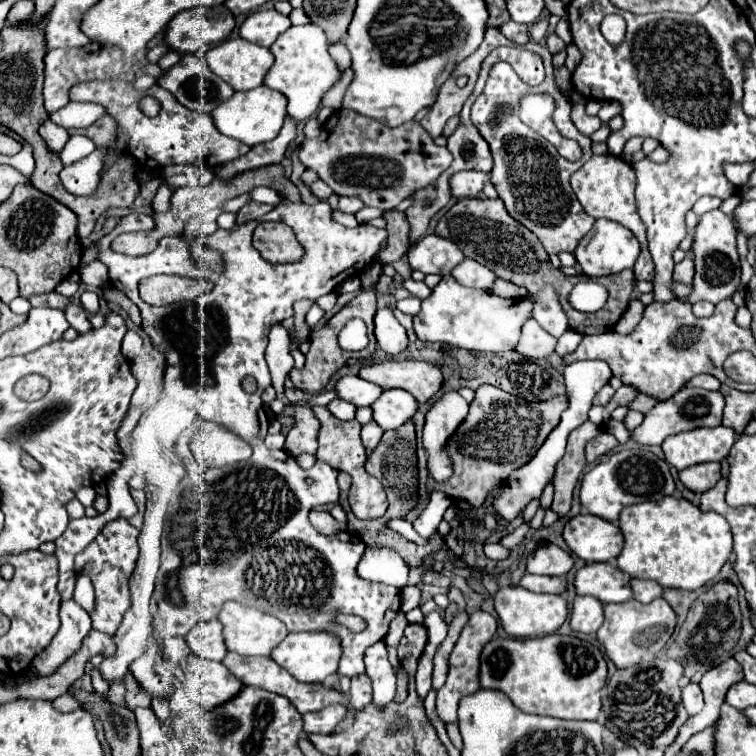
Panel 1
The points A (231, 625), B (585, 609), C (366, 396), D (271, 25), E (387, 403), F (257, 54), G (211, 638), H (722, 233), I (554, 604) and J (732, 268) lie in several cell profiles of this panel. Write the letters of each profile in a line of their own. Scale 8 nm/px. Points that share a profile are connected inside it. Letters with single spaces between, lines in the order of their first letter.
A
B
C
D
E
F
G
H J
I

